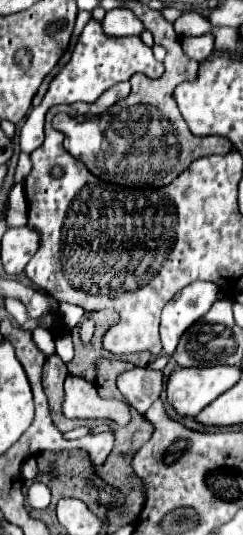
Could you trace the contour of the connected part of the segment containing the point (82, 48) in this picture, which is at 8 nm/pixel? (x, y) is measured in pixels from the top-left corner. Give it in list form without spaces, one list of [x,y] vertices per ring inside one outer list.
[[[91,18],[85,30],[79,36],[79,42],[73,50],[71,60],[65,64],[65,68],[53,78],[43,102],[35,106],[29,112],[29,118],[25,118],[21,132],[19,132],[19,144],[23,152],[33,152],[43,142],[43,130],[41,120],[45,118],[47,110],[53,104],[75,104],[75,102],[95,102],[105,90],[113,88],[119,82],[127,82],[133,74],[145,74],[149,78],[161,78],[163,76],[163,64],[153,58],[153,52],[149,46],[141,42],[139,36],[107,36],[101,28],[101,22]]]

